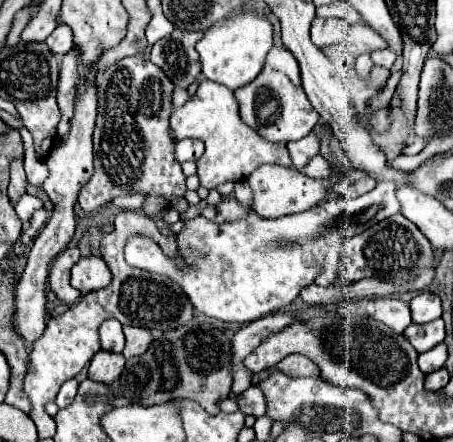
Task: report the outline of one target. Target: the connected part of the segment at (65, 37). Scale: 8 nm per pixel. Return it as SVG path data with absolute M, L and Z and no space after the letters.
M63 24L57 26L45 42L47 42L47 46L49 46L49 50L51 50L53 54L61 54L61 56L67 54L67 52L73 48L71 28L69 28L69 26L63 26Z

